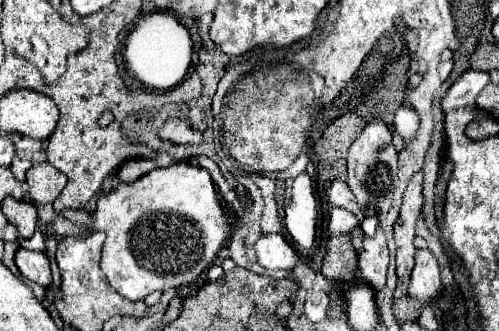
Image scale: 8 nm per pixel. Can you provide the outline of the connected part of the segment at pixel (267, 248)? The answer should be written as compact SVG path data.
M280 234L262 236L256 242L258 262L268 270L280 270Z

